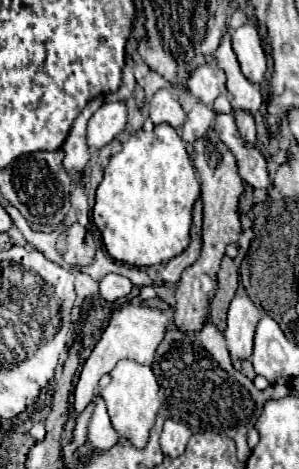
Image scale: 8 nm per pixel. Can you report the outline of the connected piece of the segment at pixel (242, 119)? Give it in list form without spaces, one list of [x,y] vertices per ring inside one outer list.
[[[234,110],[234,118],[238,124],[238,132],[248,146],[256,146],[257,130],[254,116],[250,112],[242,112],[242,110]]]

